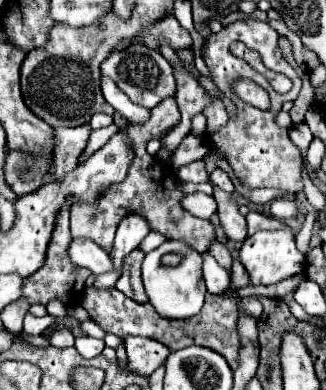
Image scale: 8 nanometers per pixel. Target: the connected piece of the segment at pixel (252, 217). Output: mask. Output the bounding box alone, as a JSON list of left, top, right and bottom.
[246,211,290,235]

